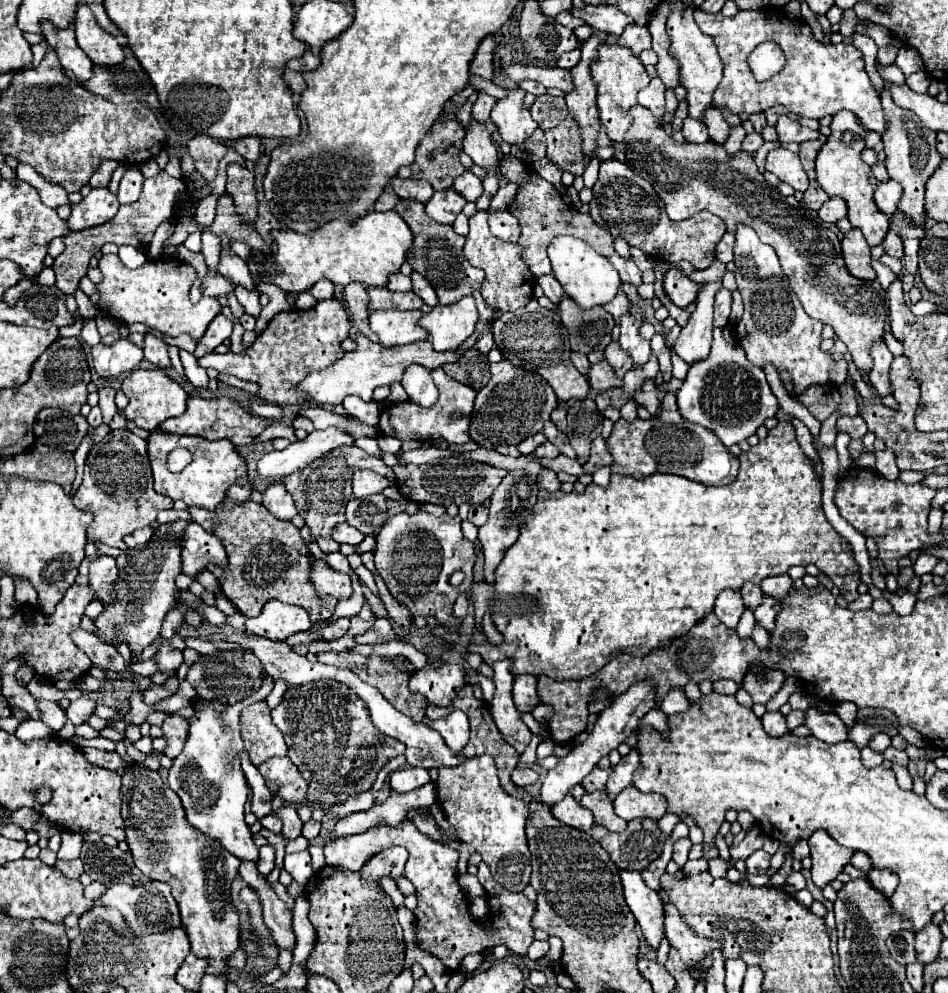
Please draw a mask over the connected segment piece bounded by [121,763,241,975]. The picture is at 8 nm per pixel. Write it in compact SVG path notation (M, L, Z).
M125 765L121 787L121 815L135 865L143 875L171 887L181 921L191 941L191 951L207 959L207 973L227 975L227 959L239 947L239 913L231 903L231 883L239 871L239 859L223 851L221 843L199 835L185 817L181 799L161 781L157 771L143 765Z

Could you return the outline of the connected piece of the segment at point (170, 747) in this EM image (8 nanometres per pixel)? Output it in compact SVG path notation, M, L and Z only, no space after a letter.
M169 715L169 719L163 721L161 731L163 731L163 739L167 741L167 747L163 749L163 755L173 759L183 749L183 743L187 739L187 727L189 727L187 719L183 719L179 715Z

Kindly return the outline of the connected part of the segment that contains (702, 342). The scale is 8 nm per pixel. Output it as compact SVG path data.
M703 283L699 285L695 311L689 317L689 323L681 329L681 335L673 351L685 361L695 363L707 357L711 351L711 331L713 331L713 303L715 295L721 289L721 283Z

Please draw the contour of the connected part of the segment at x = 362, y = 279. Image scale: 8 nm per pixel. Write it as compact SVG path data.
M369 211L357 221L347 223L347 219L335 219L335 223L327 223L327 227L319 231L309 231L305 235L295 233L291 229L273 231L271 233L277 243L277 253L269 257L269 263L249 261L249 271L253 277L253 289L235 287L235 295L245 311L253 317L259 317L259 291L257 283L273 283L283 291L307 291L321 279L331 279L335 285L349 285L353 281L363 283L365 287L383 287L387 285L387 277L397 273L403 265L409 247L413 245L413 235L407 223L395 211Z

